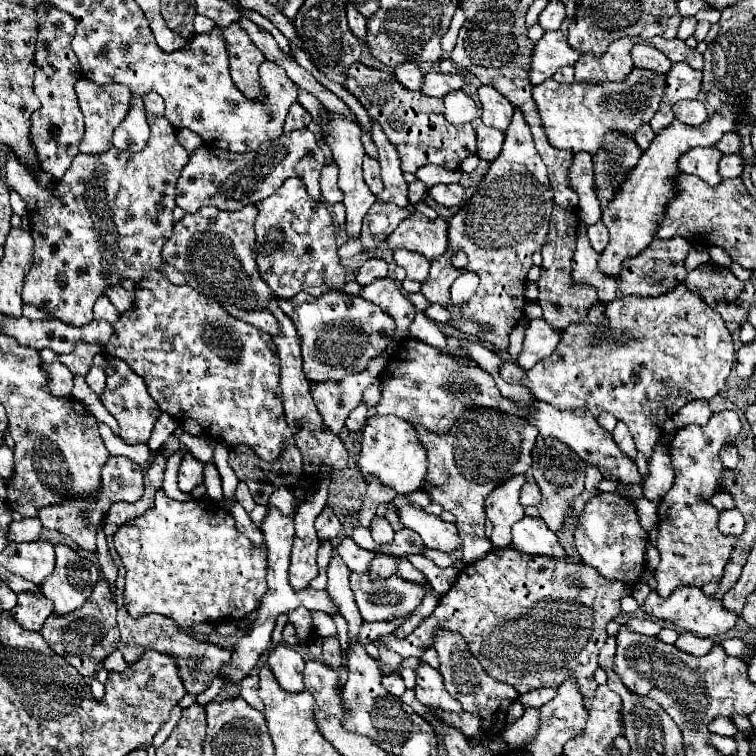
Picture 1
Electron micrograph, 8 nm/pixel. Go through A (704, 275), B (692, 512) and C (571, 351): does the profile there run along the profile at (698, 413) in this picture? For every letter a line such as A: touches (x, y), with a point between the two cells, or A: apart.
A: apart
B: touches (697, 423)
C: touches (690, 401)

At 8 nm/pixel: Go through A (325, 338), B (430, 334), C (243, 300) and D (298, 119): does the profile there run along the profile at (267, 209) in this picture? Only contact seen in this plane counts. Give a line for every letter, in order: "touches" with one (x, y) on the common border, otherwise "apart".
A: touches (306, 292)
B: apart
C: touches (256, 254)
D: apart

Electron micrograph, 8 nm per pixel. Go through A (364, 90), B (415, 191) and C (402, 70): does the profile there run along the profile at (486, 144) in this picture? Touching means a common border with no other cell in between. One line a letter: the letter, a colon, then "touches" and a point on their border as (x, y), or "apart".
A: touches (476, 142)
B: apart
C: apart

